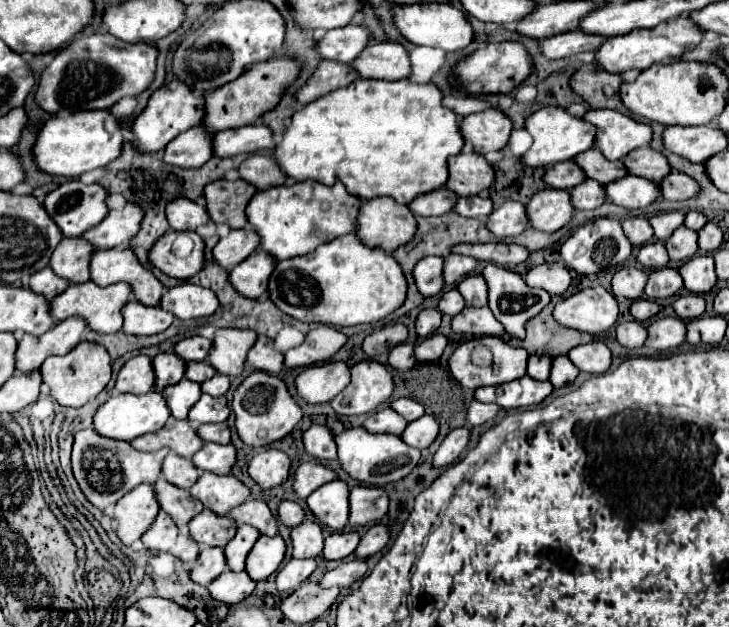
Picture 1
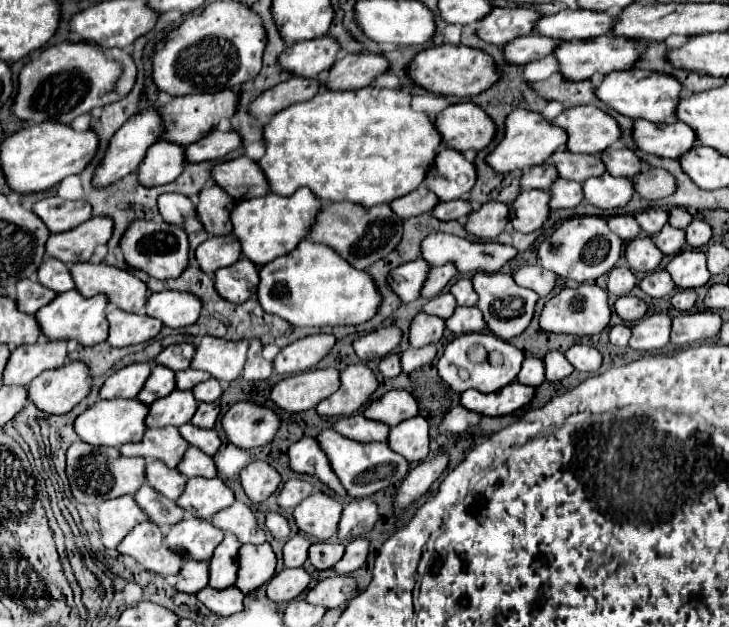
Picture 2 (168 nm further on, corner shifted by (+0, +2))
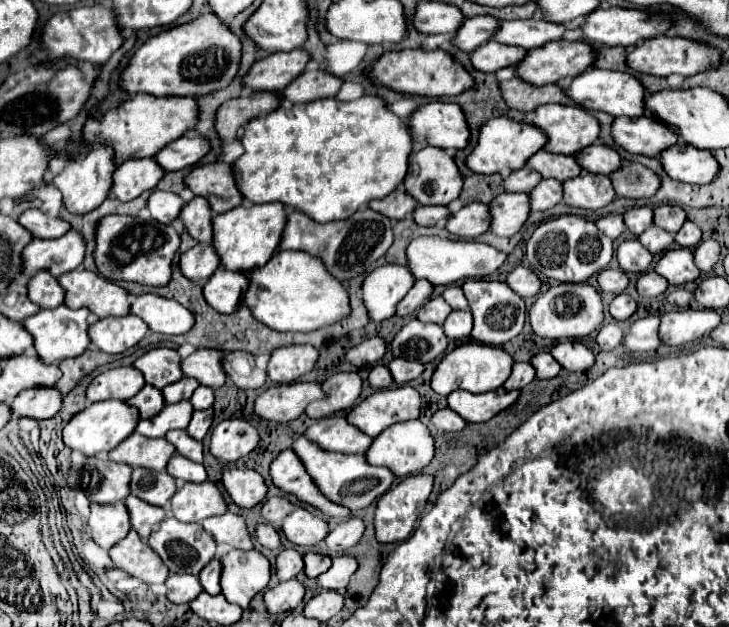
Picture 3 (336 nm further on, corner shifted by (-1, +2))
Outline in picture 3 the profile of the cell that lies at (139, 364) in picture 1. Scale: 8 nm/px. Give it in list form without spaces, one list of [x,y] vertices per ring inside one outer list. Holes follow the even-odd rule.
[[[115,367],[101,375],[97,375],[87,387],[87,401],[105,401],[105,399],[121,399],[127,401],[141,391],[145,385],[145,377],[135,367]]]

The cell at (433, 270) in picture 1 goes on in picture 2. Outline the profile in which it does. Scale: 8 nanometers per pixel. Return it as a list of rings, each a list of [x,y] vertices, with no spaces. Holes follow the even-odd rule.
[[[418,257],[416,261],[394,267],[392,275],[386,279],[386,283],[406,305],[420,297],[420,289],[426,281],[426,273],[428,273],[428,263]]]

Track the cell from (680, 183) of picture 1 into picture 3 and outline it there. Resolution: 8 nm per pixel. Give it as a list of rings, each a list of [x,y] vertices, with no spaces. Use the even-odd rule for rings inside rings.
[[[625,161],[623,169],[611,173],[609,177],[615,185],[617,197],[631,197],[631,199],[653,197],[661,187],[661,179],[651,169],[631,161]]]

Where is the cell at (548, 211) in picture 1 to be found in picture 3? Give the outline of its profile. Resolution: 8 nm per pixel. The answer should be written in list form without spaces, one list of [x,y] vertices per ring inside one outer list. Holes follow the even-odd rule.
[[[501,193],[491,207],[491,231],[501,237],[513,237],[521,231],[525,221],[529,219],[529,195],[527,193]]]

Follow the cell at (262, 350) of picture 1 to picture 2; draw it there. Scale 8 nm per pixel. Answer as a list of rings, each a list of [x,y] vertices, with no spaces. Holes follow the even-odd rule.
[[[250,341],[248,359],[244,363],[242,377],[246,381],[266,381],[272,373],[274,373],[274,367],[272,367],[270,361],[266,361],[262,357],[262,345],[260,345],[260,341]]]

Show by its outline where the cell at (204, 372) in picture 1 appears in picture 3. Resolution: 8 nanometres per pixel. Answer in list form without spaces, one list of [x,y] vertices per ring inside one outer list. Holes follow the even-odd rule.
[[[183,377],[183,379],[171,383],[163,389],[165,403],[177,403],[177,401],[183,401],[183,399],[191,399],[191,395],[197,387],[199,387],[199,381],[195,381],[193,377]]]

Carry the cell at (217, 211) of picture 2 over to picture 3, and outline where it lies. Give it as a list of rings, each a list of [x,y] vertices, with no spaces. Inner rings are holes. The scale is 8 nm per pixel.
[[[193,197],[183,209],[179,219],[185,223],[185,229],[193,239],[203,245],[213,243],[213,225],[211,225],[211,205],[203,197]]]

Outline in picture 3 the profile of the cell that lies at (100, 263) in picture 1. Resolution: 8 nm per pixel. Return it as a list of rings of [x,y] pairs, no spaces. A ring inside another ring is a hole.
[[[83,267],[73,269],[71,273],[63,273],[59,283],[65,289],[65,305],[71,309],[87,307],[99,319],[107,315],[129,315],[129,291],[113,281],[103,279],[101,275],[87,271]]]

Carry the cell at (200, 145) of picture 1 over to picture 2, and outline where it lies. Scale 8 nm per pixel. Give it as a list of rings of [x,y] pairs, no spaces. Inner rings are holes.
[[[156,141],[146,151],[146,157],[138,165],[138,181],[144,187],[158,187],[172,183],[184,169],[184,149],[166,141]]]

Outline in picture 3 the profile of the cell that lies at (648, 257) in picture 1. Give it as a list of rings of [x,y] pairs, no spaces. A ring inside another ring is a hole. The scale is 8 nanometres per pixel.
[[[631,239],[623,241],[617,247],[617,261],[625,273],[645,273],[653,261],[653,255],[647,249],[643,249],[643,245],[637,239]]]

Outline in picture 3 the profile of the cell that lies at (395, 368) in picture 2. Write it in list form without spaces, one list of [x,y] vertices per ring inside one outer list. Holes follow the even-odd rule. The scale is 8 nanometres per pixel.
[[[383,363],[375,365],[371,369],[371,373],[369,373],[369,383],[375,389],[387,389],[387,387],[391,387],[393,385],[393,377],[391,377],[391,371],[387,369],[387,365],[383,365]]]

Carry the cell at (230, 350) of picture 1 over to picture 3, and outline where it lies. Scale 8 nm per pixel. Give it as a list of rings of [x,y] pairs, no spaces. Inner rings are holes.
[[[197,349],[187,359],[181,361],[181,367],[187,377],[195,377],[201,385],[209,385],[217,389],[227,381],[227,373],[223,369],[221,359],[223,359],[223,351]]]

